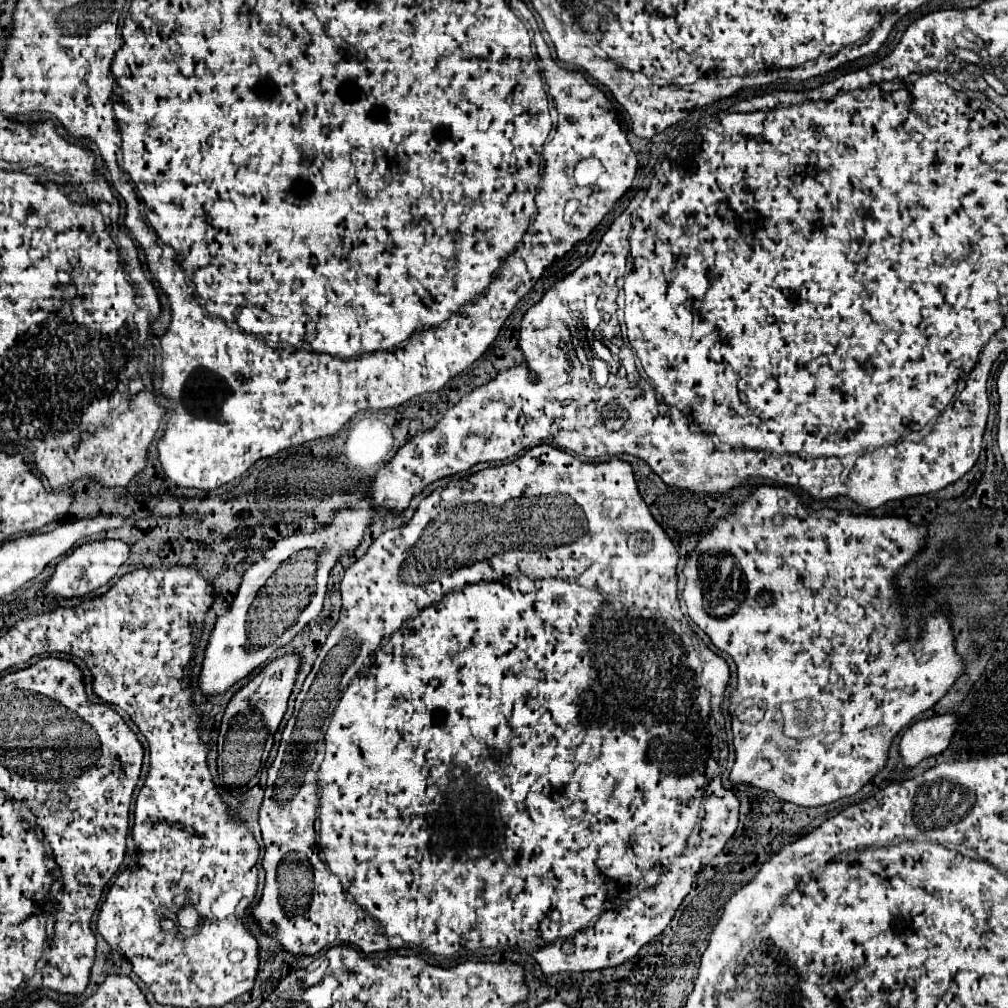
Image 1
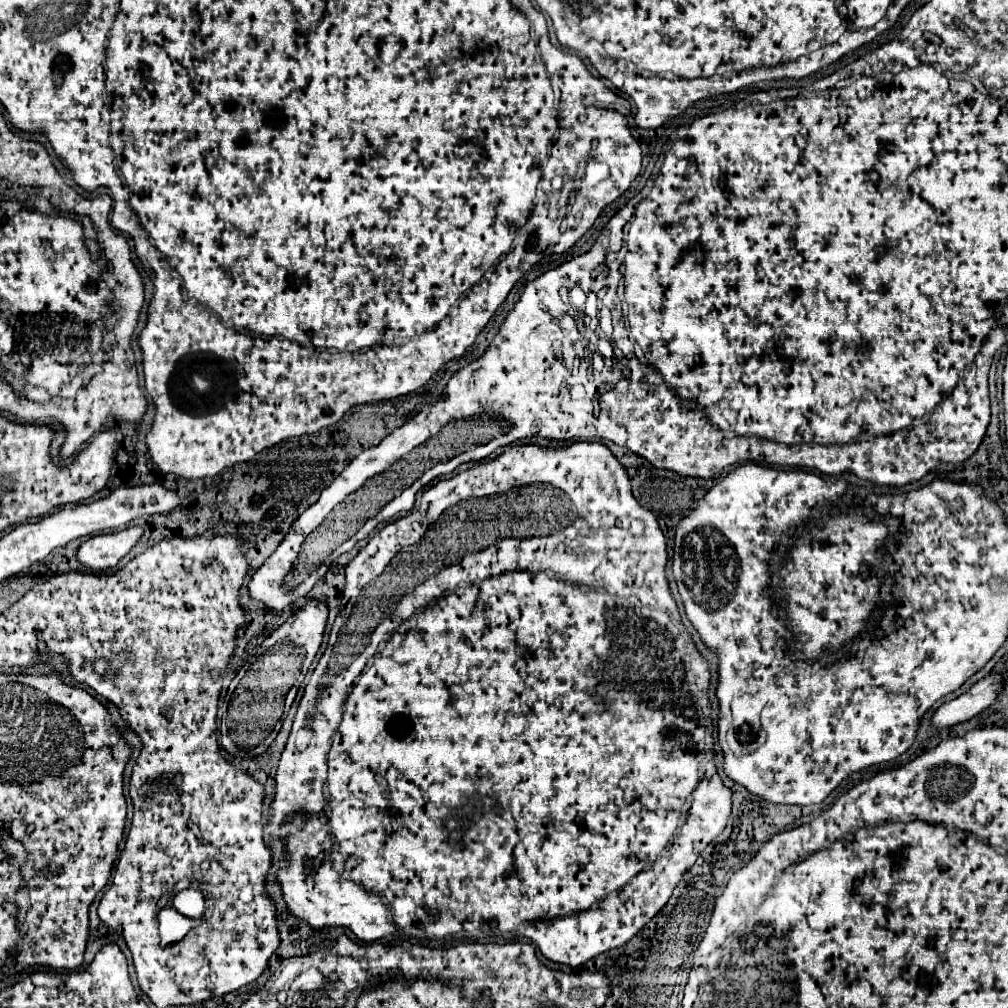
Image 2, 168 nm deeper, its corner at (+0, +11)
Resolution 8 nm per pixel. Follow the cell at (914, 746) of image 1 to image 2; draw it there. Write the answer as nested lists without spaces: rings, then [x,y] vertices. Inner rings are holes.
[[[986,676],[978,680],[968,692],[962,696],[944,702],[932,716],[932,726],[934,728],[950,728],[954,724],[960,724],[964,720],[974,718],[980,714],[984,708],[988,708],[994,700],[998,690],[1002,688],[1002,678],[1000,676]]]

